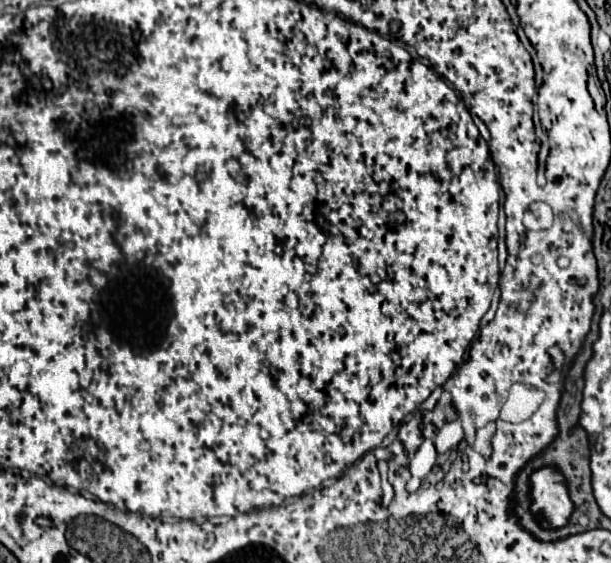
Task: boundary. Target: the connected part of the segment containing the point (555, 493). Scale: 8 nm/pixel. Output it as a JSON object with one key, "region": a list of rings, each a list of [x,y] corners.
{"region":[[[543,467],[531,475],[531,511],[543,527],[563,527],[569,521],[573,503],[565,477],[555,467]]]}

